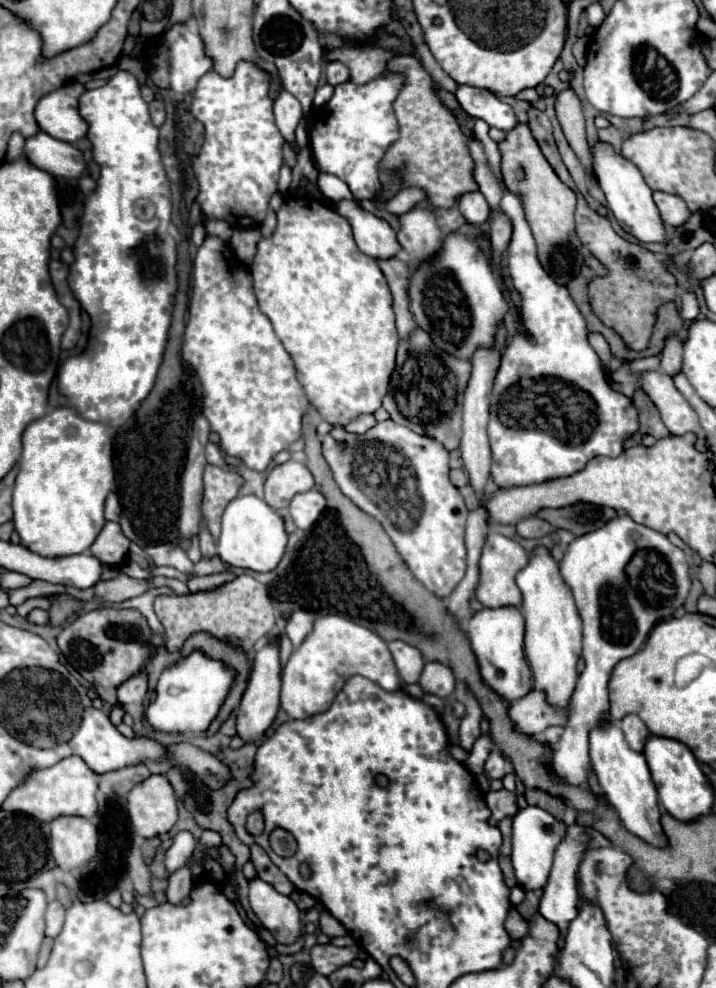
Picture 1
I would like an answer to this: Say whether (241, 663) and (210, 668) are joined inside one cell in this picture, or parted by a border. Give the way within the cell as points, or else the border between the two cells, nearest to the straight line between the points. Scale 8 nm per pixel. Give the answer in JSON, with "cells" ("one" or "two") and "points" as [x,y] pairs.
{"cells":"two","points":[[182,656],[187,656],[196,650],[204,651],[209,657],[221,660],[237,671],[238,675],[231,692],[221,707]]}

